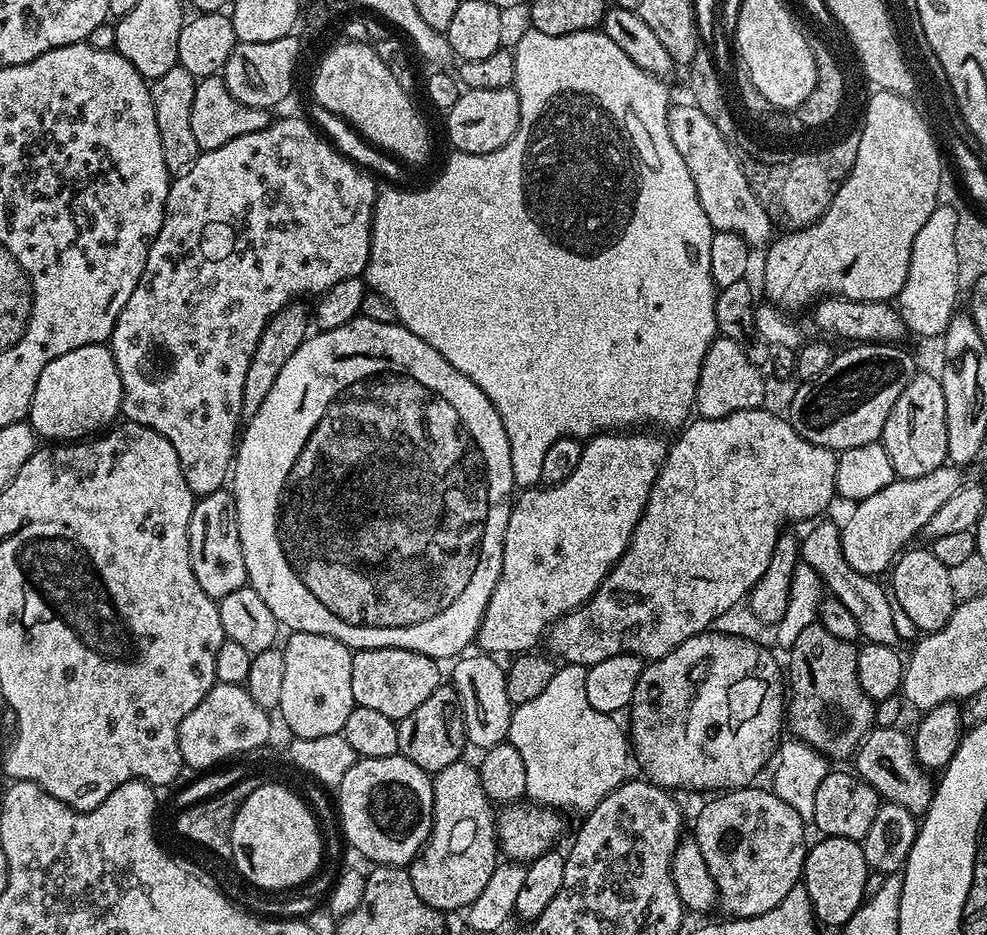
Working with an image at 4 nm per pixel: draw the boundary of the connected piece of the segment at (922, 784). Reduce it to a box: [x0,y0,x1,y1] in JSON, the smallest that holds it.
[855,727,933,818]

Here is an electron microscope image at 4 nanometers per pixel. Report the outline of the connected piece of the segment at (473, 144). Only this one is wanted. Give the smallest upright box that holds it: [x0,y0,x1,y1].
[446,87,521,153]

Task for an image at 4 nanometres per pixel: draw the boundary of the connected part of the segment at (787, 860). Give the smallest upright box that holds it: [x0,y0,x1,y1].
[694,787,810,918]

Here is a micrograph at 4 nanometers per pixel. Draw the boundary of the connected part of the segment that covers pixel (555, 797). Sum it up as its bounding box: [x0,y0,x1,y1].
[507,664,630,812]

